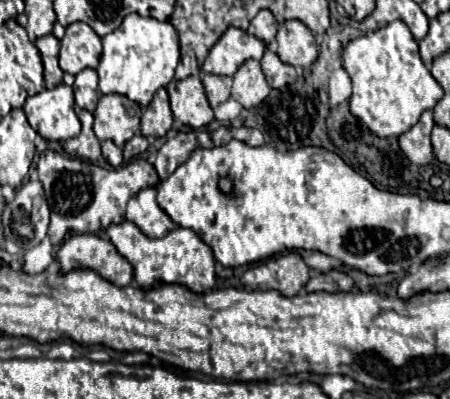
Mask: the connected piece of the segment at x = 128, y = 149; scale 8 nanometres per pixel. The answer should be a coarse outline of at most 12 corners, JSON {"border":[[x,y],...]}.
{"border":[[136,134],[124,146],[124,158],[140,156],[148,150],[148,140]]}

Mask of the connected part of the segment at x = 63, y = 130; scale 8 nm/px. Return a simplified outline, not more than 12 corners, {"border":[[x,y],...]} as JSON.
{"border":[[72,86],[28,96],[24,112],[46,140],[80,134]]}

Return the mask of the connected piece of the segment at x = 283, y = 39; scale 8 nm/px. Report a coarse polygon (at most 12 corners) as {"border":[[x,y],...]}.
{"border":[[288,20],[278,28],[276,54],[308,68],[318,44],[308,26]]}

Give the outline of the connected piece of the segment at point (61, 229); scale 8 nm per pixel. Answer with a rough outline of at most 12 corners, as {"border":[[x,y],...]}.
{"border":[[44,150],[48,238],[98,234],[160,182],[142,158],[106,170]]}

